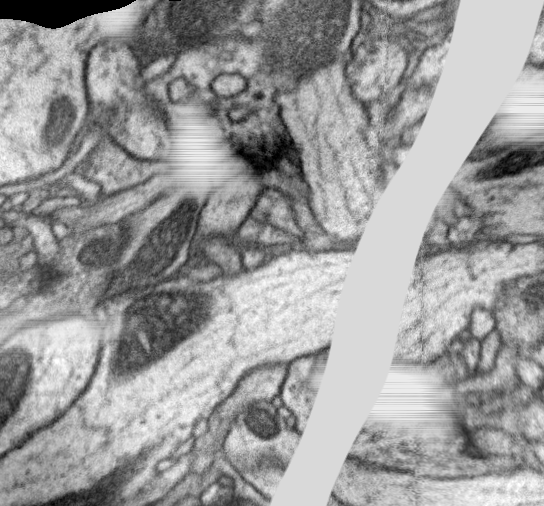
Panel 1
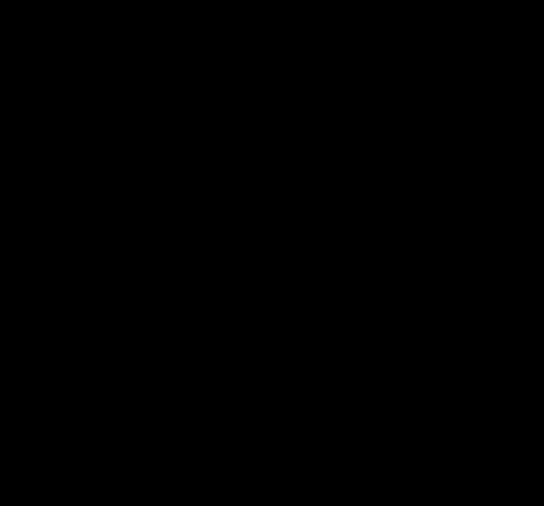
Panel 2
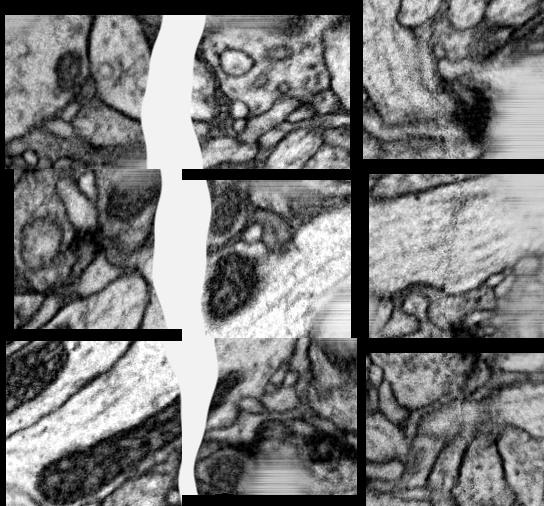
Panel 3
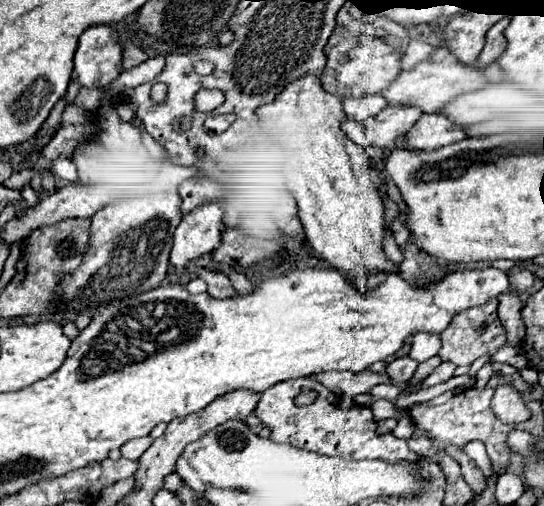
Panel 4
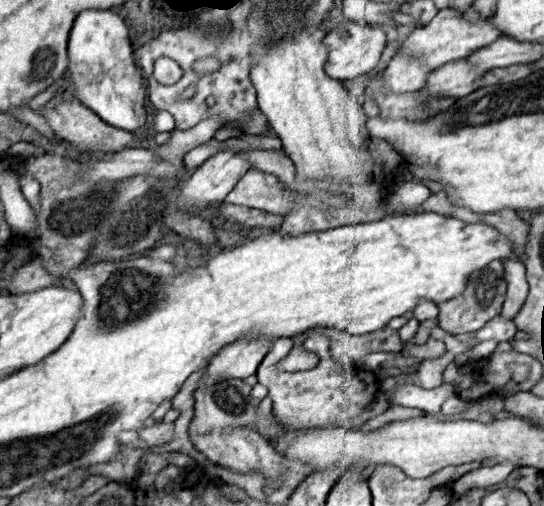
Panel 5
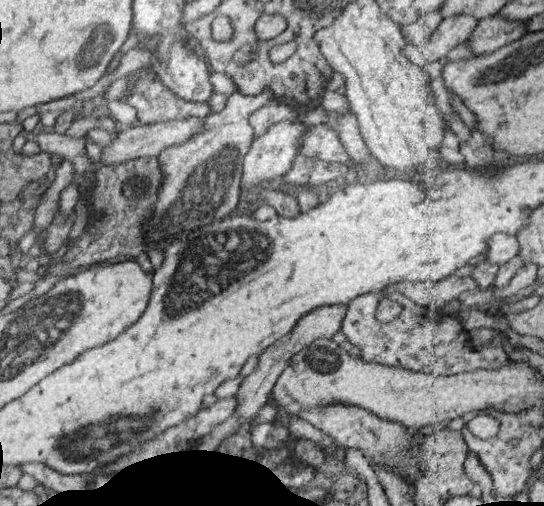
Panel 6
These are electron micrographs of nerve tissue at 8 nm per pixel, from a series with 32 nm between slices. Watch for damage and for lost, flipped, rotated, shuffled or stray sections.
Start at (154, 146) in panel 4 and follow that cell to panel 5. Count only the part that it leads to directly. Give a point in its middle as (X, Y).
(163, 121)

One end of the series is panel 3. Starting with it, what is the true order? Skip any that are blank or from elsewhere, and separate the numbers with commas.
3, 5, 1, 6, 4

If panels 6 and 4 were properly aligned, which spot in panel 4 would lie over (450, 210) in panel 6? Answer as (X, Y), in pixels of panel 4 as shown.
(380, 308)

